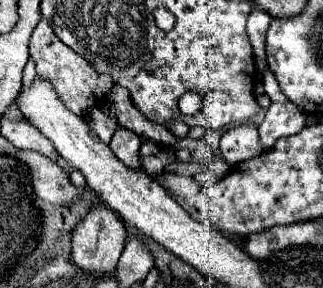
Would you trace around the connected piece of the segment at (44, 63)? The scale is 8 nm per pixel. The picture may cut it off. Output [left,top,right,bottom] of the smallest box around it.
[30,19,114,115]

